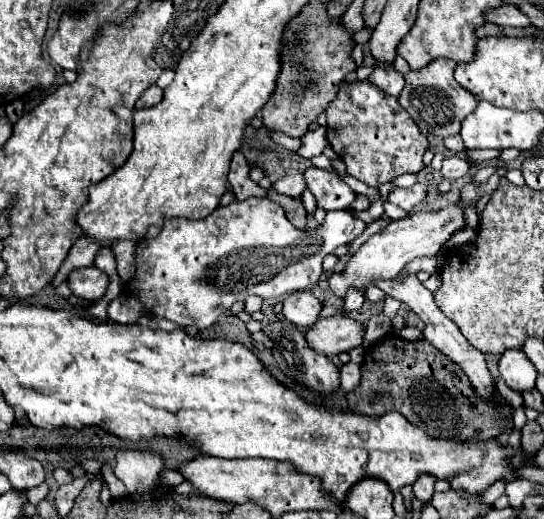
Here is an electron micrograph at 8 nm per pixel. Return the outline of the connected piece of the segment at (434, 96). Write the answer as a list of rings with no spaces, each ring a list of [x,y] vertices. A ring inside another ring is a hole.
[[[434,59],[428,67],[406,73],[406,85],[398,97],[398,103],[410,113],[424,135],[436,135],[442,139],[454,137],[460,133],[462,119],[476,109],[476,97],[456,83],[454,69],[456,63],[452,59]]]

